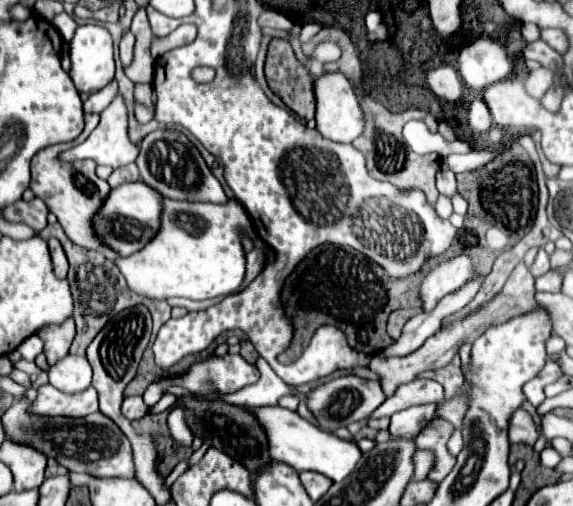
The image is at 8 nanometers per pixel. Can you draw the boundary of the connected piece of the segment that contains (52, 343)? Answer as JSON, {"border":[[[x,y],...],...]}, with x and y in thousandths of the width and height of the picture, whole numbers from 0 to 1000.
{"border":[[[115,634],[112,642],[101,642],[101,646],[77,646],[70,650],[70,670],[77,674],[77,698],[84,706],[84,717],[98,717],[105,706],[119,702],[119,690],[126,682],[126,670],[129,670],[129,634]]]}

